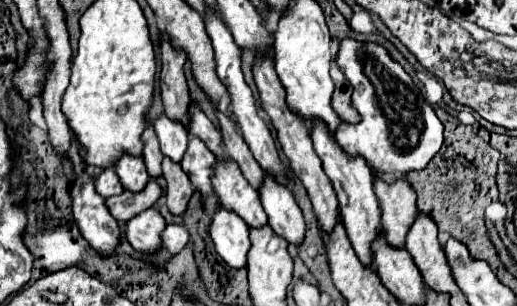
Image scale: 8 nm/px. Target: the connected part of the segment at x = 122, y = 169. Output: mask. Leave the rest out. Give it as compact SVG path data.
M124 155L118 163L116 163L116 173L120 177L120 183L126 191L138 193L146 187L146 183L150 181L150 175L144 167L144 159L142 157L132 157L132 155Z

